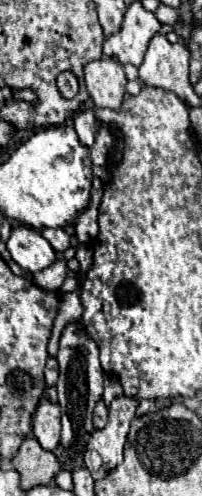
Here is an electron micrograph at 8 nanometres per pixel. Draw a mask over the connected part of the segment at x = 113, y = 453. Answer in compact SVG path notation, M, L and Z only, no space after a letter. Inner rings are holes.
M119 396L109 406L109 420L103 430L95 430L87 442L85 464L93 480L105 478L117 464L123 462L123 446L127 440L129 424L135 418L137 400L129 396ZM99 454L101 464L93 464L93 456Z

